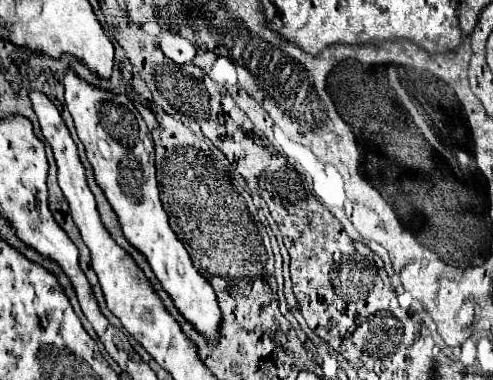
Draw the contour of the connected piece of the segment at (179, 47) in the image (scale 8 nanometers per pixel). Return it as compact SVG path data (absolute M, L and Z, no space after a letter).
M166 30L166 32L160 32L158 34L160 38L160 48L164 50L164 54L174 60L176 64L188 64L192 62L194 54L196 54L196 48L182 36Z

